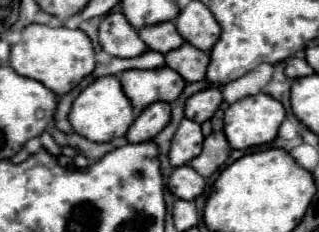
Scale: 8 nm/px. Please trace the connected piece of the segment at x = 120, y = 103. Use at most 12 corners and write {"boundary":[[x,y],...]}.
{"boundary":[[117,76],[73,100],[73,132],[91,142],[125,136],[133,120]]}

